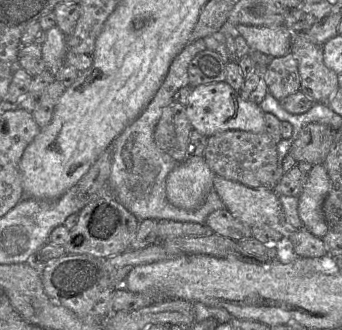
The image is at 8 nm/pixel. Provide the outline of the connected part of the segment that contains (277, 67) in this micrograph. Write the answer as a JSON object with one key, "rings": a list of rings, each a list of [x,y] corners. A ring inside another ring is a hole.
{"rings":[[[291,51],[272,59],[267,67],[265,81],[268,90],[278,101],[300,90],[298,62]]]}

